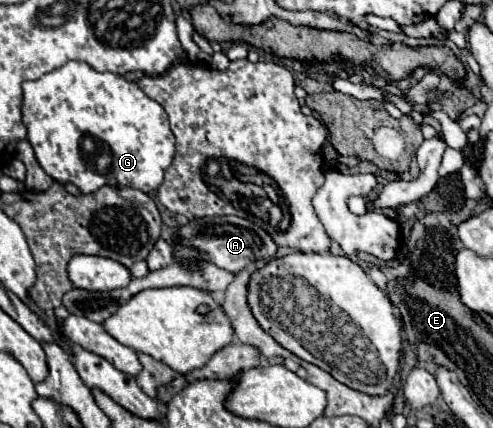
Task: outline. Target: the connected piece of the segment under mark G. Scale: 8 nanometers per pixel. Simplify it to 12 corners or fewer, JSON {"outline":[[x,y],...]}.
{"outline":[[71,60],[23,82],[41,168],[83,194],[149,194],[173,162],[163,106]]}

